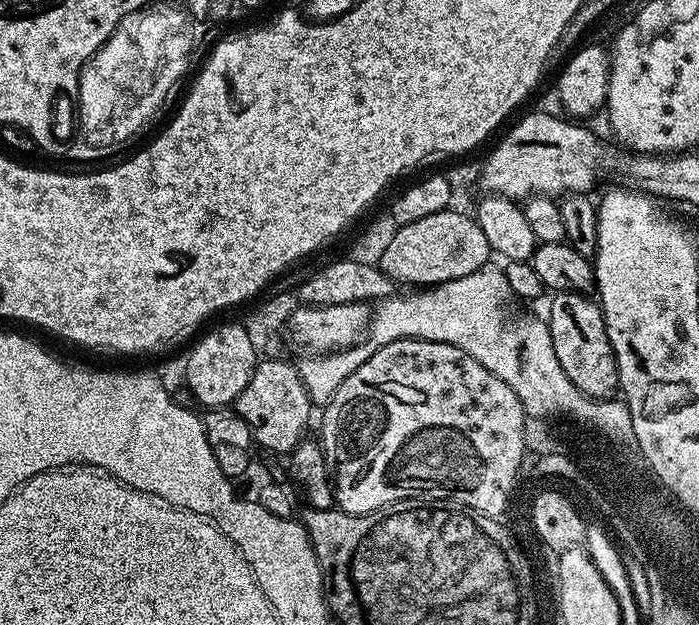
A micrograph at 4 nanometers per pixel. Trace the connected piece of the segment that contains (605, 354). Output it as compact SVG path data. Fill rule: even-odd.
M580 290L558 292L551 298L546 323L554 342L554 354L558 354L562 370L566 370L566 378L594 400L615 397L620 387L620 375L599 303Z

